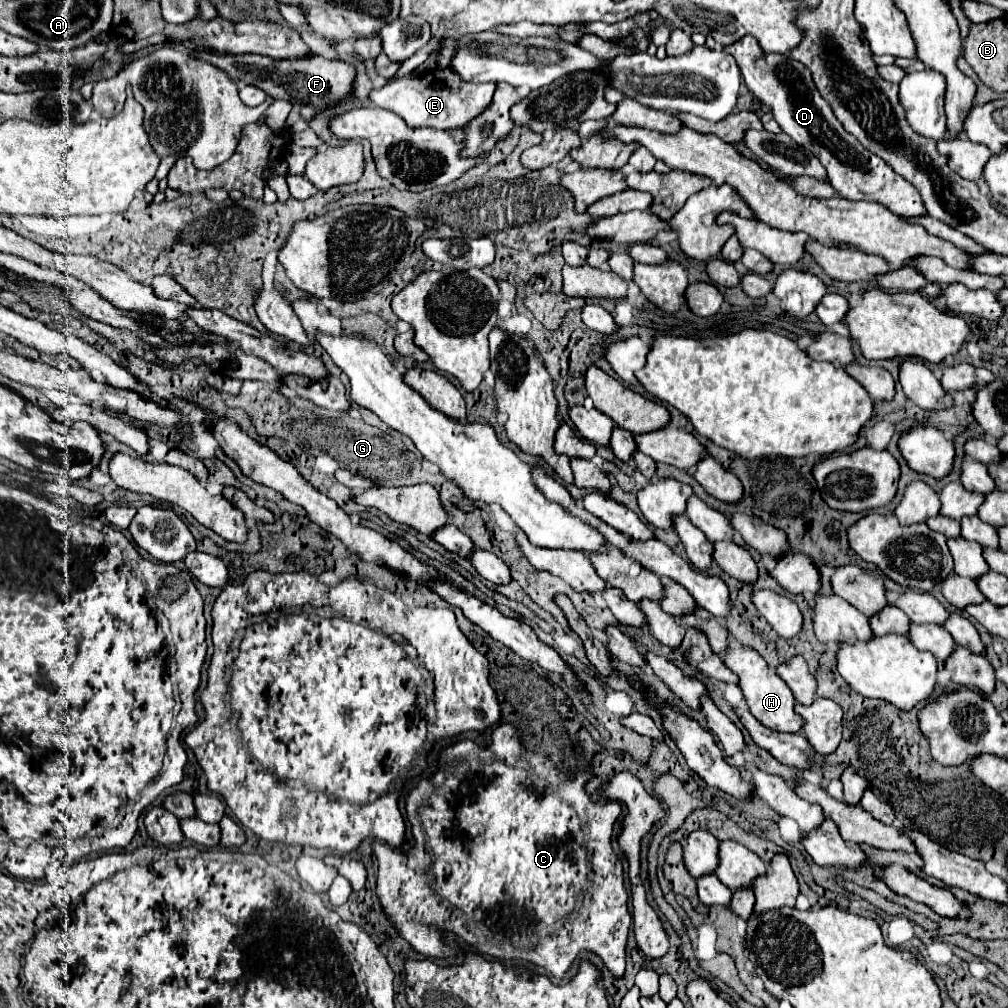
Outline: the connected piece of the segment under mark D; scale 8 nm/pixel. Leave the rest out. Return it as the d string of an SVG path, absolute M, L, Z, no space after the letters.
M750 35L738 39L738 43L732 43L730 47L724 47L724 51L736 57L748 89L772 109L782 131L820 159L828 173L828 181L842 197L850 201L876 201L902 217L928 215L918 189L906 183L904 177L894 173L878 155L864 149L854 135L842 129L842 123L834 117L830 105L826 105L826 99L822 99L818 93L806 65L800 61L790 61L788 55L762 53Z

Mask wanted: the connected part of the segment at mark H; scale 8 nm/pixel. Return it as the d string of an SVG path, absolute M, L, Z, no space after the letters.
M732 645L722 659L740 677L740 689L744 691L748 709L764 727L770 727L772 731L780 731L780 733L798 733L798 731L802 731L804 721L794 711L796 699L794 699L790 687L776 675L774 669L770 669L766 665L766 661L754 649Z

